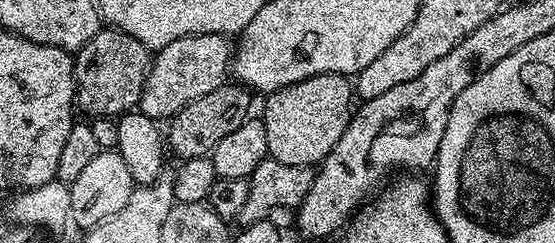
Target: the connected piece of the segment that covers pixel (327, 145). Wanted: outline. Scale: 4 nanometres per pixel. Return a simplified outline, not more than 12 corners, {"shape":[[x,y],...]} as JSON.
{"shape":[[318,74],[266,95],[268,155],[318,167],[353,113]]}

